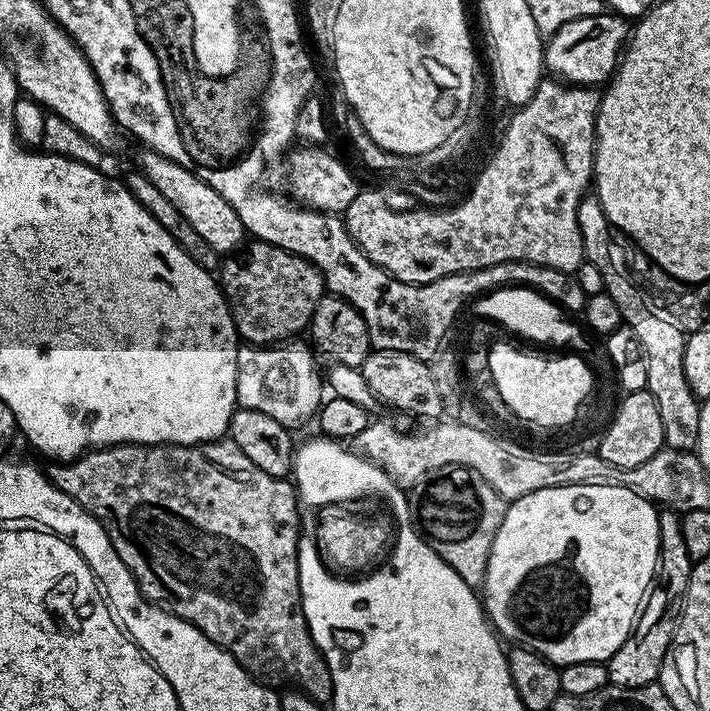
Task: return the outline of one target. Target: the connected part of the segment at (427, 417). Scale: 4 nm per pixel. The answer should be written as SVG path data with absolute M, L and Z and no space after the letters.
M398 350L369 351L359 371L381 405L389 404L400 412L409 412L412 416L421 416L424 422L436 422L444 416L442 394L438 394L438 385L434 383L432 365L427 359L411 356Z

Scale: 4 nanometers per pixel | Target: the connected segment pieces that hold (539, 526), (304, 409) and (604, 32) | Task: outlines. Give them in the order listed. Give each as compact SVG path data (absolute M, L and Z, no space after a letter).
M554 486L534 490L530 494L520 496L511 501L504 509L504 517L498 526L498 534L492 543L488 565L484 571L482 585L482 603L484 611L495 631L505 641L523 642L536 649L536 653L545 656L548 661L557 666L573 664L574 662L590 662L591 660L608 661L609 658L626 642L632 633L632 625L640 614L640 609L646 599L646 593L652 586L658 562L658 518L657 505L651 500L634 494L634 490L622 486Z
M296 338L275 346L237 348L237 405L246 410L258 410L258 414L267 414L269 418L274 418L274 422L282 422L289 430L295 429L295 424L300 424L311 416L313 419L326 399L326 388L322 383L322 372L316 369L317 357L310 351L309 345L305 344Z
M603 12L566 22L545 43L545 69L553 77L574 86L603 85L615 75L616 65L631 37L631 29L627 17L613 12Z

